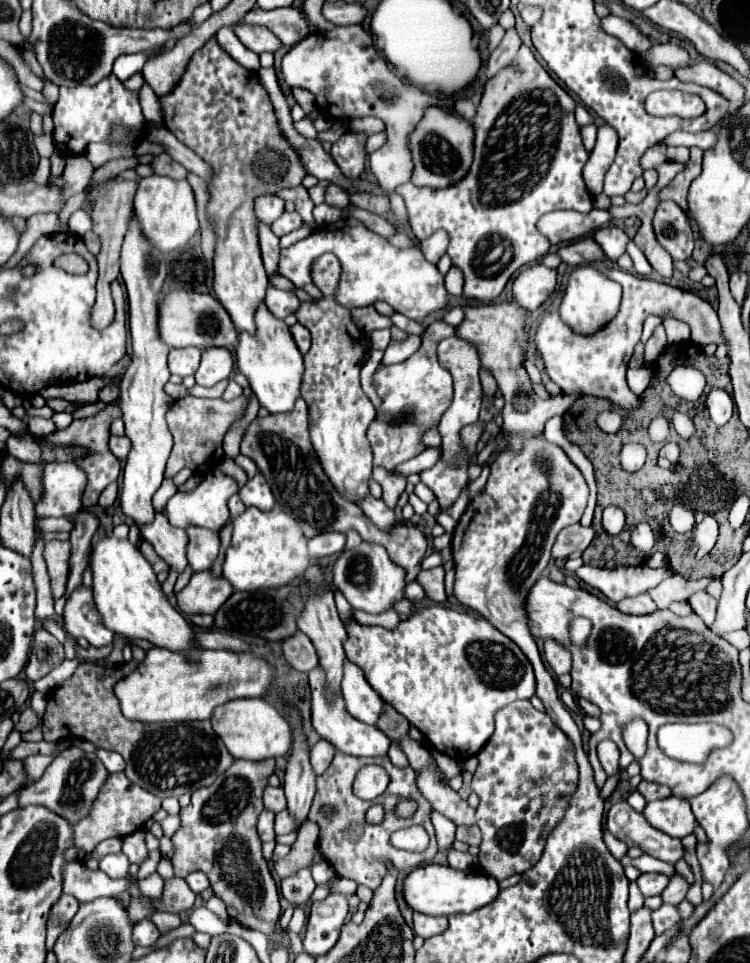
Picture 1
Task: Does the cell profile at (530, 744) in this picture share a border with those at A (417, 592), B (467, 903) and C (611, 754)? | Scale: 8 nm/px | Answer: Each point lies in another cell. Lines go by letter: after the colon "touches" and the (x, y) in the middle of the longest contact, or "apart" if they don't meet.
A: apart
B: touches (489, 874)
C: apart

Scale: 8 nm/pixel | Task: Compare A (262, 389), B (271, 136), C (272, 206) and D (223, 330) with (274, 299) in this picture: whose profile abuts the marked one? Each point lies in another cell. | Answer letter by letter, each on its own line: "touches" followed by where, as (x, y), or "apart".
A: touches (272, 313)
B: touches (265, 294)
C: apart
D: apart

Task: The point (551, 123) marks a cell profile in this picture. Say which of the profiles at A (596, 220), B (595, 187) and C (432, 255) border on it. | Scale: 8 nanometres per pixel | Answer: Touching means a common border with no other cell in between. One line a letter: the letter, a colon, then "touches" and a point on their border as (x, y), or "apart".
A: touches (553, 210)
B: touches (583, 178)
C: touches (434, 232)

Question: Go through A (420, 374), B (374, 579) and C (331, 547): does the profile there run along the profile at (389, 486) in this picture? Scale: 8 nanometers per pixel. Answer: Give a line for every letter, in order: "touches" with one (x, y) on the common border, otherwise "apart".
A: touches (382, 467)
B: apart
C: apart

